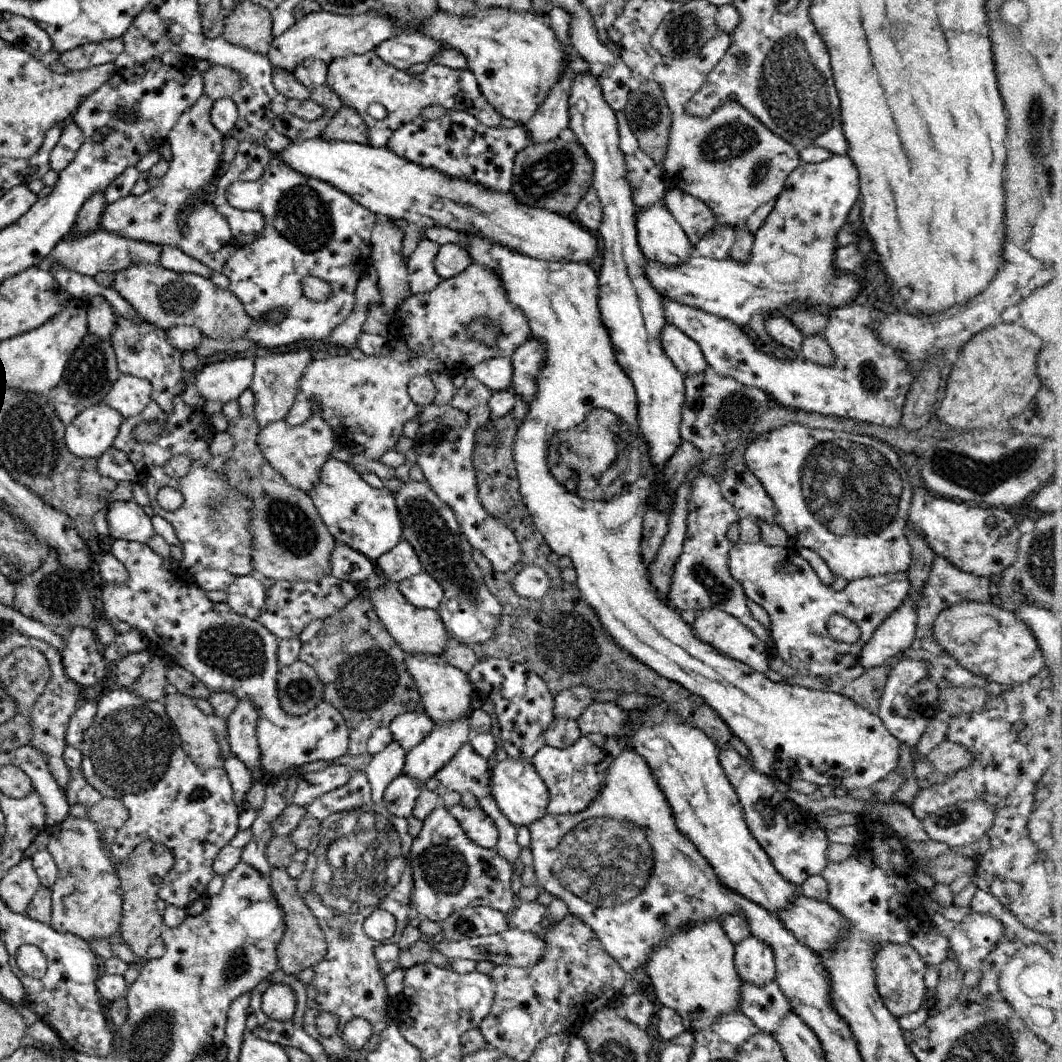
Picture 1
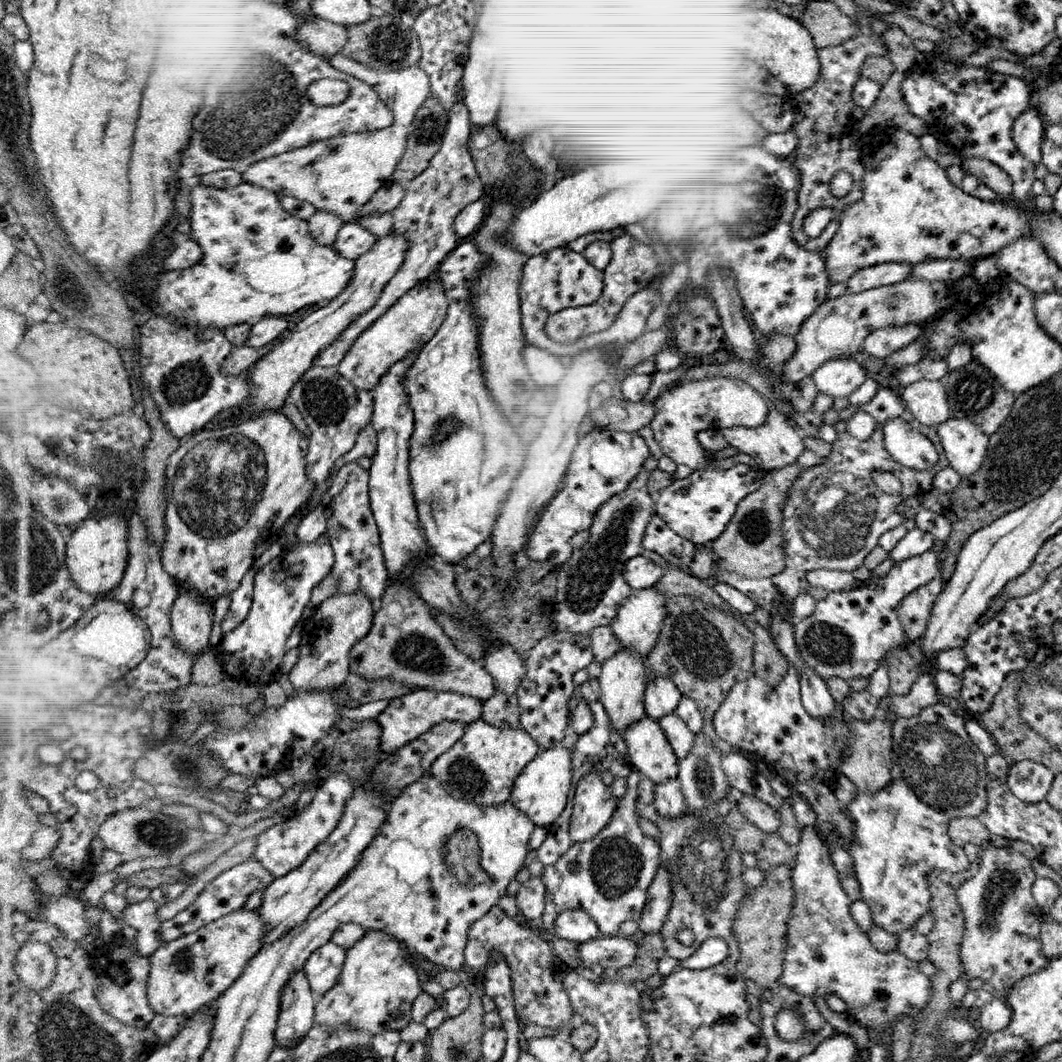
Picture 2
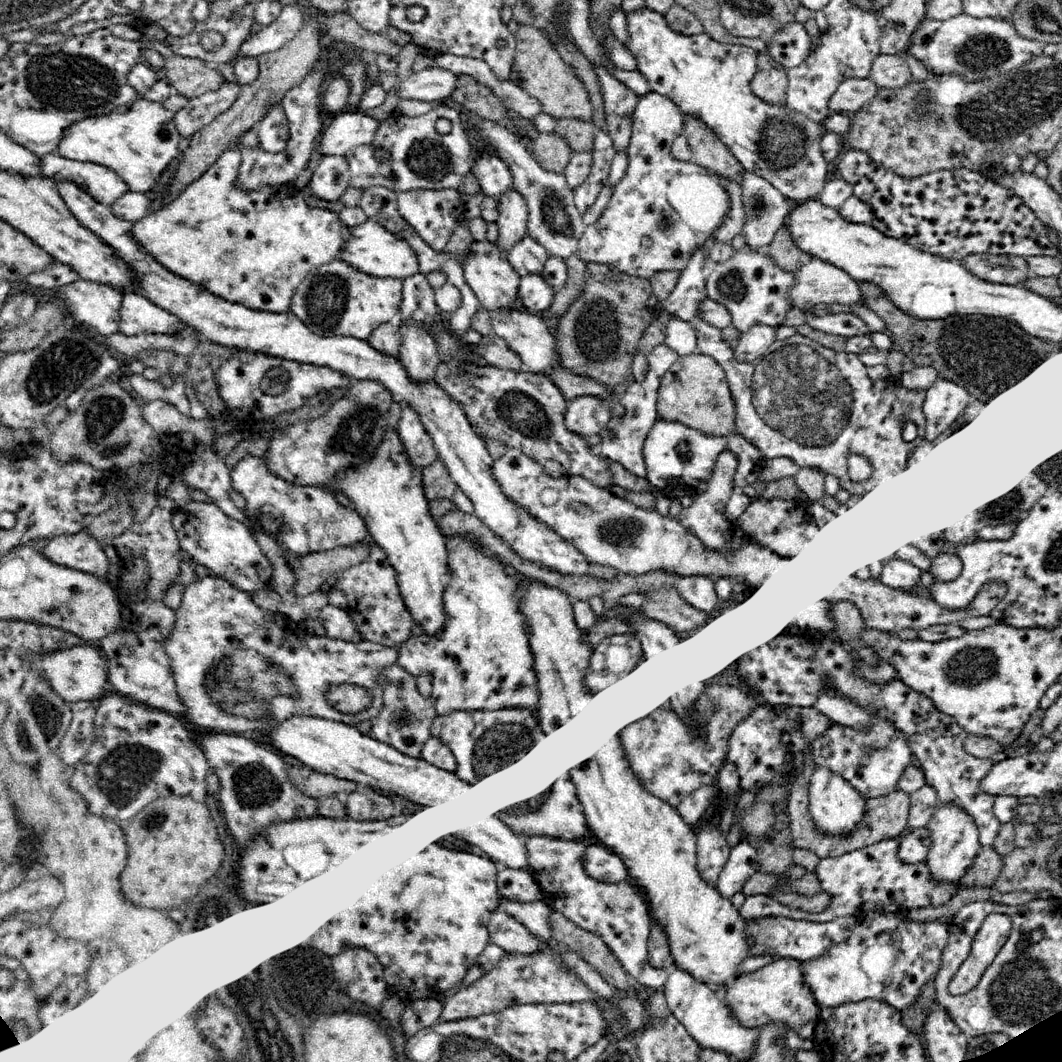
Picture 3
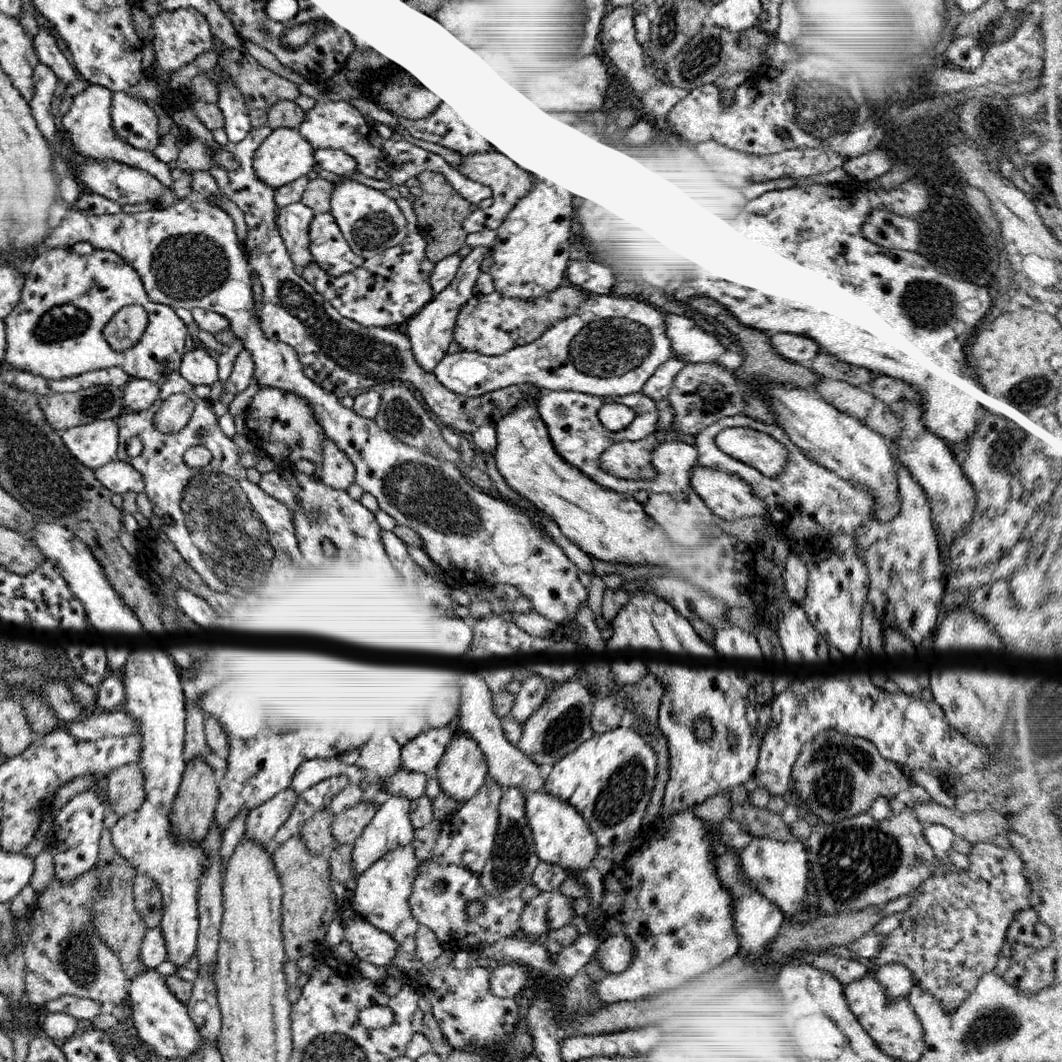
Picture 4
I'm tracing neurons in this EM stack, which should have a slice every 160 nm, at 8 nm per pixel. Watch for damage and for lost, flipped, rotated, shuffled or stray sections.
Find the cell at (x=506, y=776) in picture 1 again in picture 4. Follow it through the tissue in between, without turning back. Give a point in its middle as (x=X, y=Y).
(x=556, y=836)

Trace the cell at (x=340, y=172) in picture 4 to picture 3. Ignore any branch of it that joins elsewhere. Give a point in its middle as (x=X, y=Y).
(x=915, y=847)

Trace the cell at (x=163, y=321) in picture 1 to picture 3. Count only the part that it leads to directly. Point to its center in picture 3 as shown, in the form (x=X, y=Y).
(x=783, y=525)

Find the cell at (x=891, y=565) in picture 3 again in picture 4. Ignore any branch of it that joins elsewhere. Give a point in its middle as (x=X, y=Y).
(x=198, y=369)

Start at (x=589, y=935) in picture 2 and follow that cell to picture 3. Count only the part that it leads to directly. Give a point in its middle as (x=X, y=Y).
(x=346, y=129)

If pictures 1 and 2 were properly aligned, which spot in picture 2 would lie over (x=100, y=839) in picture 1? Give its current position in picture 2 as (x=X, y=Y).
(x=984, y=861)

